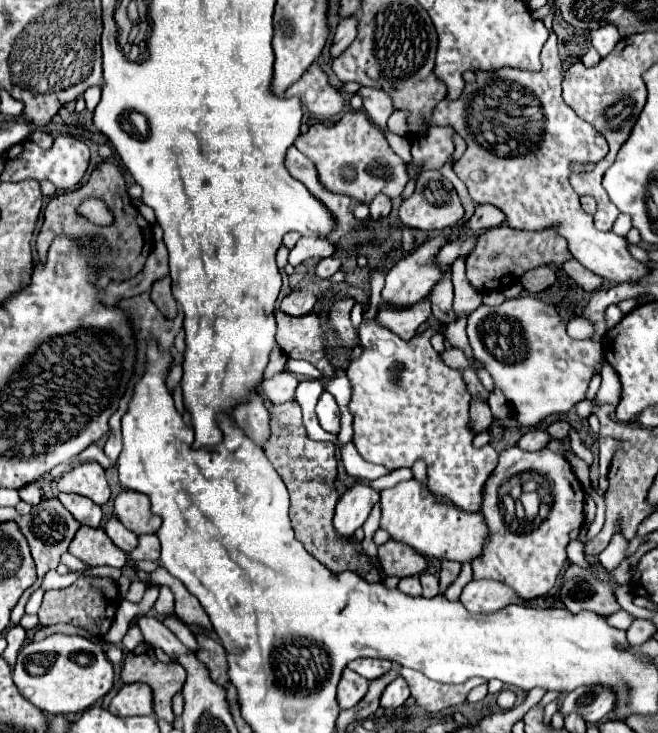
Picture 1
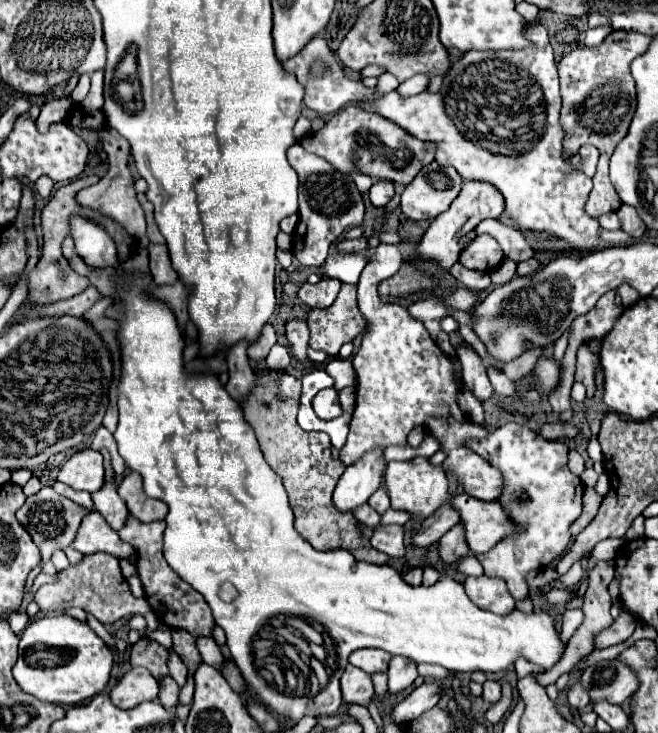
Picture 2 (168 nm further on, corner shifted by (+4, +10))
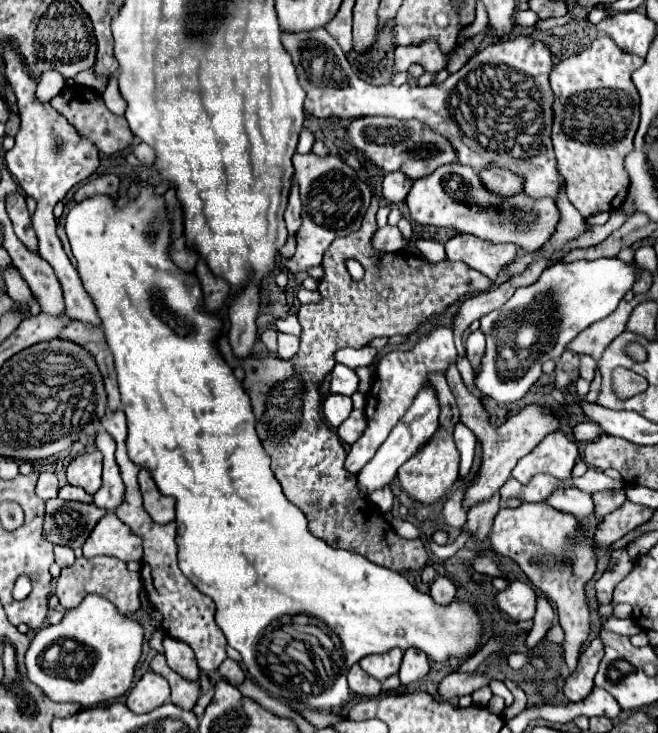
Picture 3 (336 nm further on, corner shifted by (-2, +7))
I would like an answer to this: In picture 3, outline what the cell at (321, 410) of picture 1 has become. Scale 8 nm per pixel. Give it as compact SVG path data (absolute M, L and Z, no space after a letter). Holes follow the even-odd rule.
M328 395L322 405L326 421L336 429L352 411L352 399L344 395Z

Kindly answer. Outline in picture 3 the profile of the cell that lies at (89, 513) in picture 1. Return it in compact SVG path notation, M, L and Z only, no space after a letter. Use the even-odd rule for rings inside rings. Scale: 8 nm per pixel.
M64 485L60 489L60 499L64 501L86 501L86 503L92 503L92 497L88 493L84 493L80 487L74 487L74 485Z

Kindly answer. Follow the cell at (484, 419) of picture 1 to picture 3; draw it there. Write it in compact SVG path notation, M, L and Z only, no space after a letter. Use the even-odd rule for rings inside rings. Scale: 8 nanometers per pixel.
M480 329L470 333L470 337L466 341L466 355L468 355L468 361L472 363L472 367L476 367L476 363L480 363L482 355L484 355L484 345L486 345L486 337Z

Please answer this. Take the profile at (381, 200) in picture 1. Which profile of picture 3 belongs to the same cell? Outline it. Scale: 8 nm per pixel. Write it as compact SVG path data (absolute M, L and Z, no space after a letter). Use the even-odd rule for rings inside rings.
M402 171L386 173L382 197L384 197L386 201L390 201L390 203L400 203L400 201L406 199L410 187L412 187L412 181L410 181Z

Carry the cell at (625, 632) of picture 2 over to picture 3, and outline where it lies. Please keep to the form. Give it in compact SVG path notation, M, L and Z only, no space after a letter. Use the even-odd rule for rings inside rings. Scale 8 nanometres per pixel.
M596 637L588 647L586 651L582 653L580 661L578 661L578 667L574 673L570 673L566 679L564 679L564 695L568 701L580 701L584 699L592 687L594 687L594 675L598 671L598 663L602 659L602 653L604 651L604 645L600 643L600 639Z

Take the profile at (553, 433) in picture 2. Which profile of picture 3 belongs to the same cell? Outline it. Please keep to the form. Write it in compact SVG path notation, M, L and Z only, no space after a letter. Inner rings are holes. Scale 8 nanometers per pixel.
M592 421L578 423L578 425L574 427L574 437L576 437L576 441L594 441L594 439L600 437L600 435L604 435L604 429L598 427L598 425L592 423Z

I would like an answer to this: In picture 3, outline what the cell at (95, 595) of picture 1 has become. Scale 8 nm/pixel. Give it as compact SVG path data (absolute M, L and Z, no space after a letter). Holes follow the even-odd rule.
M80 557L80 559L76 559L76 563L72 567L62 569L62 575L56 581L56 595L64 609L72 609L72 607L80 605L80 601L88 593L98 593L98 595L106 597L108 601L112 601L120 609L120 613L128 615L140 607L140 599L138 599L140 587L142 587L140 573L128 571L124 561L120 561L116 557L92 557L92 559Z

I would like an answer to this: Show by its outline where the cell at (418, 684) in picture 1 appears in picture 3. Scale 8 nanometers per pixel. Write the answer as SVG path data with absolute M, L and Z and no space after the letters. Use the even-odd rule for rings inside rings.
M492 680L489 687L493 695L498 695L504 699L506 707L512 705L514 697L502 681Z

